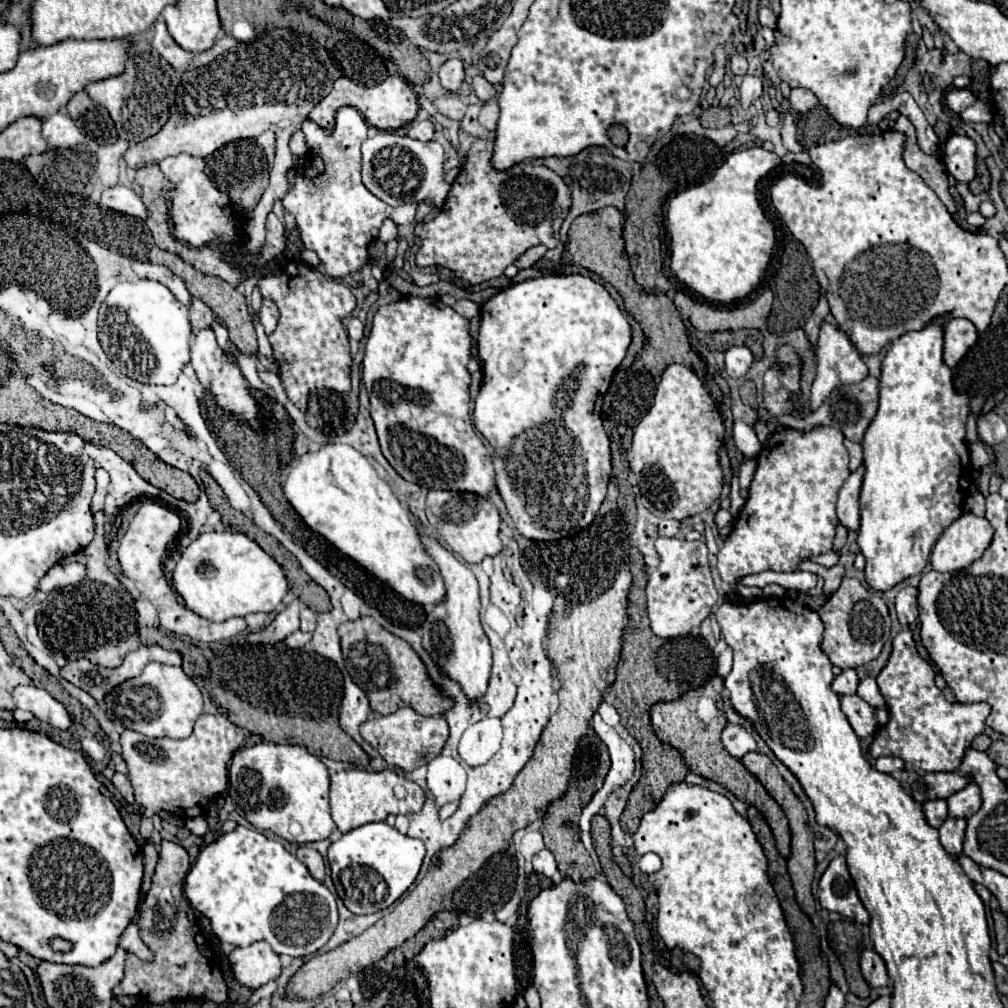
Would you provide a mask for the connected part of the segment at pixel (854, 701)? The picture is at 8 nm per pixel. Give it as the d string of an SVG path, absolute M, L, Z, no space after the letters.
M844 695L842 699L842 711L846 713L852 729L860 739L872 737L878 731L878 721L876 721L876 707L868 705L862 697L858 695Z

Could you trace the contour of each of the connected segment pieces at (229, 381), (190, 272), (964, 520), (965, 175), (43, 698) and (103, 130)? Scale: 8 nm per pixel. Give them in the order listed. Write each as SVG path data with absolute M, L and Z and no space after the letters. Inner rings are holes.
M210 327L198 329L194 333L192 343L190 343L190 351L192 351L192 361L190 363L196 369L198 379L202 381L204 389L210 391L216 397L218 405L222 409L226 409L228 413L236 415L238 419L246 419L250 425L258 425L258 405L256 405L256 399L250 393L248 381L244 379L244 375L238 369L238 365L234 365L232 361L228 361L228 357L224 355L224 351L218 347L214 331Z
M158 251L158 261L156 263L164 263L168 265L180 279L184 279L188 291L202 299L216 315L216 319L228 329L230 333L230 341L246 355L254 357L256 351L258 351L258 343L256 343L256 331L254 331L254 325L252 325L252 319L250 319L250 313L248 313L248 305L246 305L246 299L240 291L236 291L234 287L230 287L226 281L218 279L218 277L210 277L210 275L202 275L200 271L194 271L194 267L190 267L190 263L186 263L184 259L178 259L178 255L174 253L168 253L168 251Z
M964 513L956 519L936 541L932 549L932 569L936 571L960 571L980 559L990 547L990 539L994 529L984 517L976 517L974 513Z
M966 135L948 137L942 151L942 161L956 183L968 185L976 177L976 141Z
M34 685L28 687L16 687L14 689L14 703L18 709L30 711L36 719L50 723L56 729L68 729L72 725L72 719L62 703L58 703L50 693L44 689L38 689Z
M86 91L74 93L66 109L68 109L68 115L76 121L76 125L82 129L86 137L96 139L98 143L118 141L114 121L110 119L106 107L102 107L100 103L94 103L94 99L86 95Z

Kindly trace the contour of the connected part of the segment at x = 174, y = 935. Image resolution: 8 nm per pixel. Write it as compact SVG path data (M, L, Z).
M162 841L160 859L152 879L152 889L148 891L138 917L142 941L156 953L152 963L126 961L126 977L114 987L114 995L142 995L150 1003L164 1003L170 999L202 997L214 1003L224 1003L228 997L226 983L222 977L214 977L216 963L206 939L202 937L194 909L182 893L182 885L174 883L168 891L160 891L160 879L184 879L190 869L188 851L172 841Z

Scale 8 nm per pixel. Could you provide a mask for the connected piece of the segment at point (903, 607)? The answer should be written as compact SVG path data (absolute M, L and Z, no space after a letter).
M904 587L898 591L896 613L902 627L908 627L918 619L918 589L916 587Z

